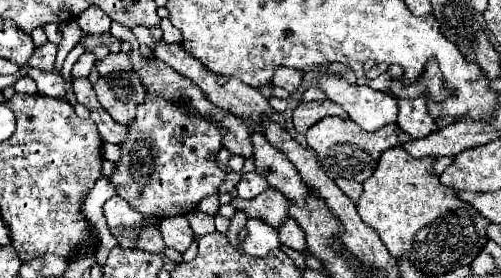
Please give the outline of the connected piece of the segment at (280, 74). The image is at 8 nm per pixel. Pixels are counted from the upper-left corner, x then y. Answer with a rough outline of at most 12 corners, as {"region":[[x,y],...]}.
{"region":[[279,67],[273,77],[275,87],[289,93],[299,91],[303,73]]}

